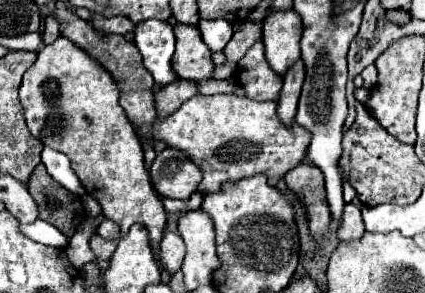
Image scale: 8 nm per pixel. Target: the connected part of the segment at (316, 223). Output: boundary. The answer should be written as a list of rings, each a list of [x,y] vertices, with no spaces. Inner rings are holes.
[[[299,164],[287,172],[285,182],[289,190],[293,190],[301,200],[305,200],[309,212],[309,228],[315,238],[323,236],[331,222],[331,212],[325,198],[325,182],[321,170],[311,164]]]

